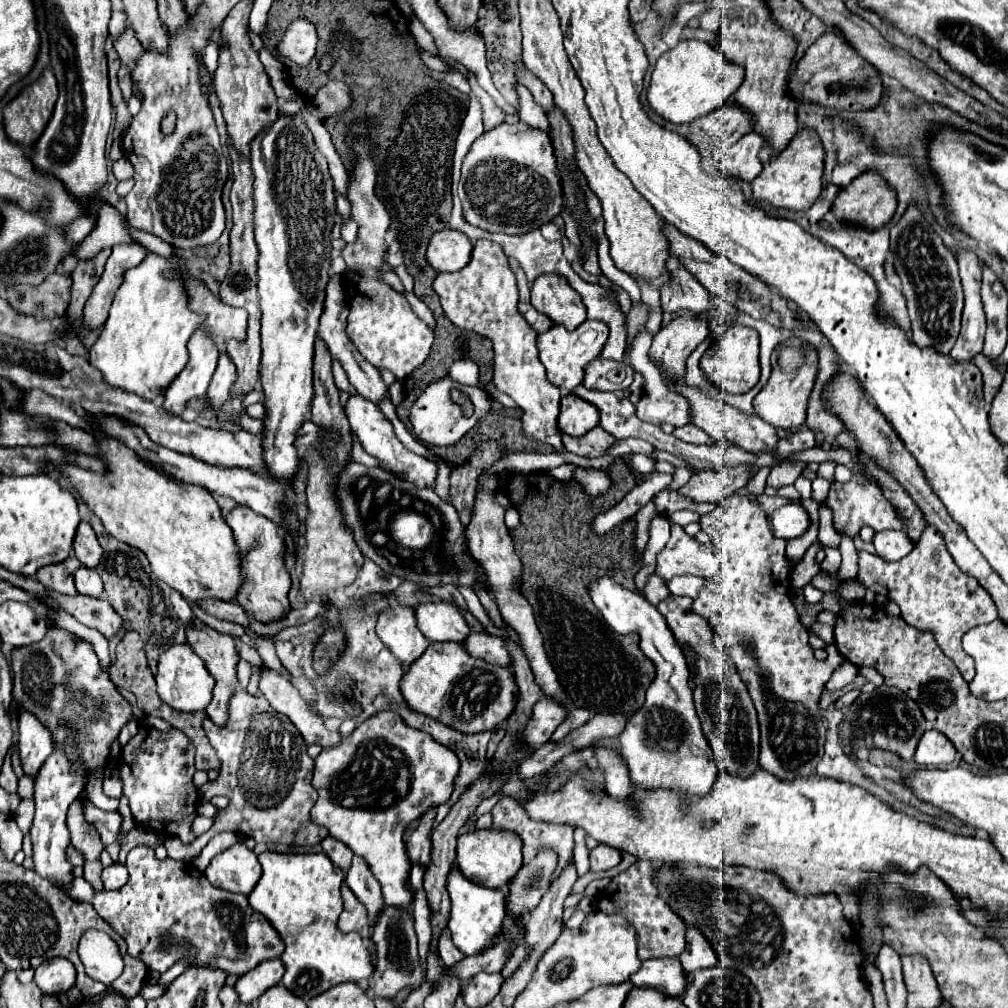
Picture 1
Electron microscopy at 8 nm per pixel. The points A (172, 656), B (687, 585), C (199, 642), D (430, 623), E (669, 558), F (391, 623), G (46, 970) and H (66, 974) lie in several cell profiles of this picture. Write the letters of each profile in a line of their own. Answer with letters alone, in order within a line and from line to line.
A
B
C
D
E
F
G H

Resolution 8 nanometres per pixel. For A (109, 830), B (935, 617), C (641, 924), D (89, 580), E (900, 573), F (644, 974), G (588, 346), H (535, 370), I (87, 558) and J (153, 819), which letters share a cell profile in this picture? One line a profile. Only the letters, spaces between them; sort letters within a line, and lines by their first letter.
A
B E
C
D
F
G
H
I
J

